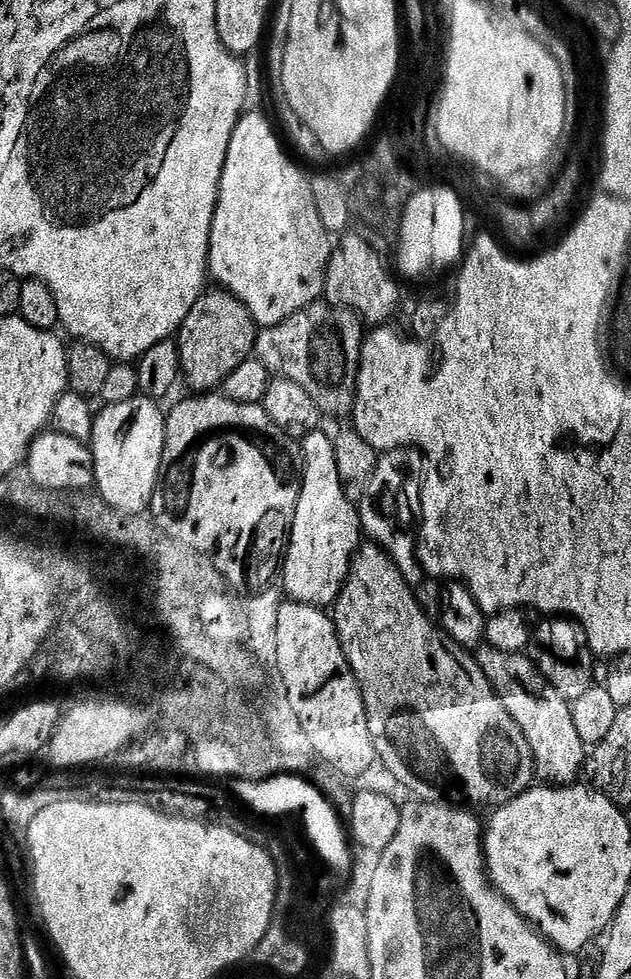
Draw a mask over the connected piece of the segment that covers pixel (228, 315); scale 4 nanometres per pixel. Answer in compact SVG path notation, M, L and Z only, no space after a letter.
M224 288L217 292L205 291L188 316L186 343L190 358L186 380L192 383L193 393L204 394L219 389L230 378L230 374L234 374L234 370L238 370L238 366L242 366L242 362L255 353L258 325L252 318L253 309L249 301L232 292Z

